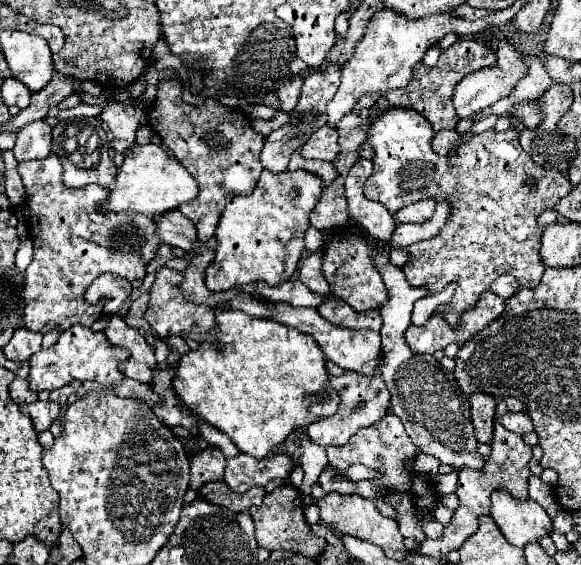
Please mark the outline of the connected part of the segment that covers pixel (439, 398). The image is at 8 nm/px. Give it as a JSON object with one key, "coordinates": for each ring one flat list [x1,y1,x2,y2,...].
{"coordinates":[[379,243,373,257,375,257,375,267,383,275,385,287,389,291,389,301,379,311,383,315,381,355,385,361,381,367,381,375,391,393,391,411,403,421,407,435,423,453,429,453,437,457,441,463,447,463,455,469,461,467,481,469,483,457,475,451,477,439,469,415,469,397,457,387,457,379,451,371,445,371,432,355,411,353,411,349,403,339,403,333,411,323,413,303,419,297,431,295,431,287,429,285,409,287,403,271,391,265,389,261,389,245]]}

